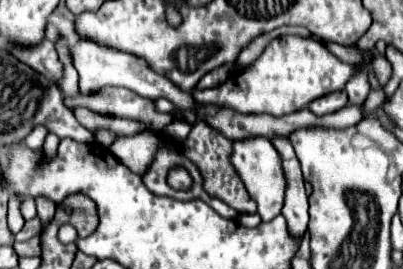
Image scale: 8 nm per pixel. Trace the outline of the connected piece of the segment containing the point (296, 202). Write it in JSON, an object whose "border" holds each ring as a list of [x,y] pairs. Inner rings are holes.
{"border":[[[276,137],[274,147],[282,155],[282,165],[284,165],[286,181],[288,181],[286,203],[284,203],[282,215],[286,217],[290,235],[302,239],[307,231],[309,221],[308,196],[304,187],[304,177],[300,173],[300,165],[294,155],[294,149],[290,147],[290,141],[284,137]]]}

